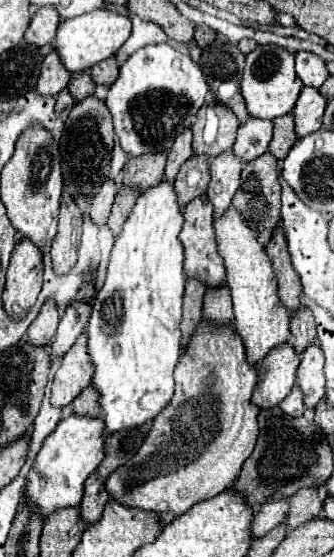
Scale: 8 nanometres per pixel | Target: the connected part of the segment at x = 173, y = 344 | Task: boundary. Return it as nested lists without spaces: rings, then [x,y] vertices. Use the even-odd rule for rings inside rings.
[[[162,178],[160,184],[144,190],[136,200],[122,232],[116,236],[108,274],[102,290],[96,296],[92,318],[88,324],[88,354],[96,366],[94,386],[100,392],[102,414],[106,422],[104,436],[112,432],[142,426],[156,418],[174,394],[174,366],[180,358],[180,320],[182,320],[182,294],[186,274],[182,268],[184,246],[178,234],[184,224],[184,208],[178,204],[174,184]]]

